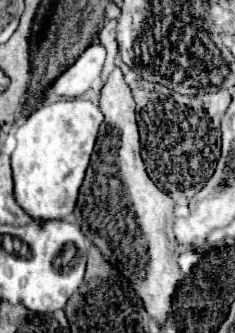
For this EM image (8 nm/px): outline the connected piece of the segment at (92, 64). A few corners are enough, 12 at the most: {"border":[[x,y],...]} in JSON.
{"border":[[93,42],[49,90],[83,96],[99,80],[105,50]]}

